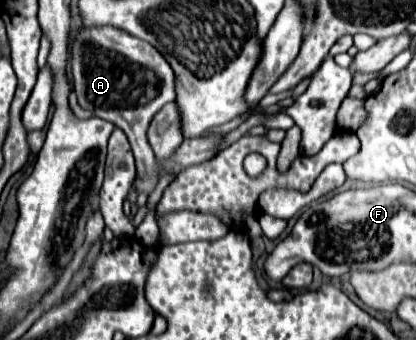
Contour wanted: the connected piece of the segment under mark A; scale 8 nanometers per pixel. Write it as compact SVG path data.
M79 26L79 30L75 34L71 34L71 76L73 76L73 92L77 94L77 100L81 104L81 108L91 110L95 116L115 122L127 136L133 148L133 156L135 156L135 164L137 164L137 180L135 180L135 190L139 194L153 194L159 176L155 172L155 156L153 150L147 142L147 126L151 122L151 118L161 110L163 104L173 102L175 100L175 90L173 90L173 70L167 64L167 60L157 52L157 48L153 48L149 42L139 40L131 34L127 34L125 30L119 28L111 28L111 26Z

